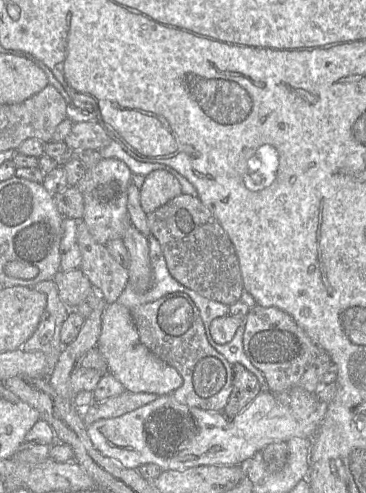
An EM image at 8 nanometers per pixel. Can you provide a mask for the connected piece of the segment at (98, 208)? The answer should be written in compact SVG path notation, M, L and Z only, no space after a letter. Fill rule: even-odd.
M104 158L95 167L91 169L87 169L84 177L78 182L76 186L70 186L70 187L77 187L81 192L84 199L84 214L82 220L86 223L88 230L92 235L92 237L94 238L94 240L101 245L106 245L109 241L114 239L123 239L126 230L131 225L129 220L128 210L127 210L127 200L128 200L128 188L132 183L132 176L133 173L130 171L128 166L124 162L115 158L108 158L108 159Z

